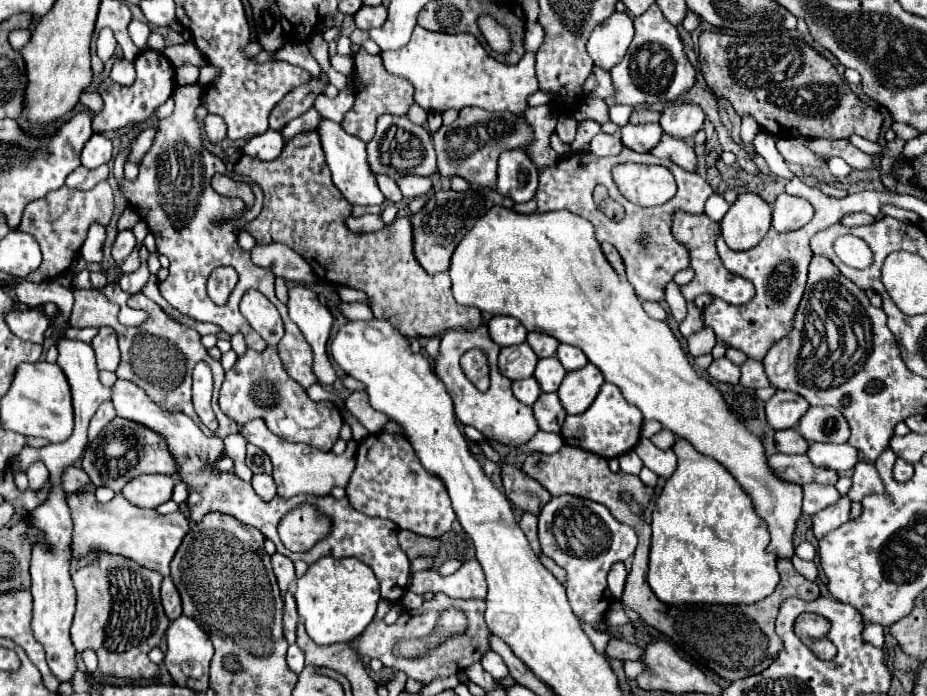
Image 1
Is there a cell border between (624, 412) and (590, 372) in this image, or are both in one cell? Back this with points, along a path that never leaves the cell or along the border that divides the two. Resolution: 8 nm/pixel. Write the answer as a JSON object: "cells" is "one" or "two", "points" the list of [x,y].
{"cells":"two","points":[[567,414],[577,415],[586,411],[598,396],[605,382]]}

